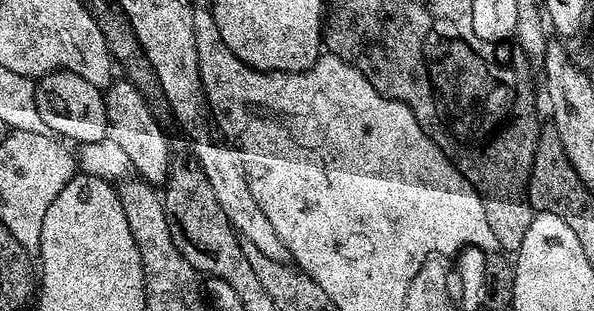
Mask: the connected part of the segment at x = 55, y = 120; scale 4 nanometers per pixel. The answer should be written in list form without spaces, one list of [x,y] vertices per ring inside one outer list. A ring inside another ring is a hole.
[[[54,71],[43,76],[35,90],[37,110],[50,126],[52,133],[67,142],[75,140],[76,145],[99,143],[109,136],[103,97],[104,93],[97,86],[64,71]]]

